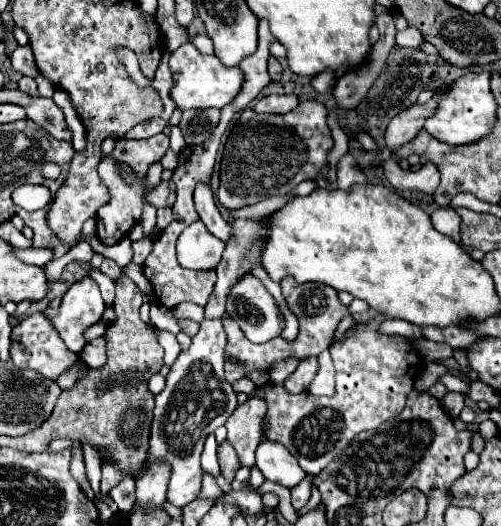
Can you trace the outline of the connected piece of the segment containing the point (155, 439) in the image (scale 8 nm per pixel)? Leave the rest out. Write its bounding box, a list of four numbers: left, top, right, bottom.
[142,319,238,507]

